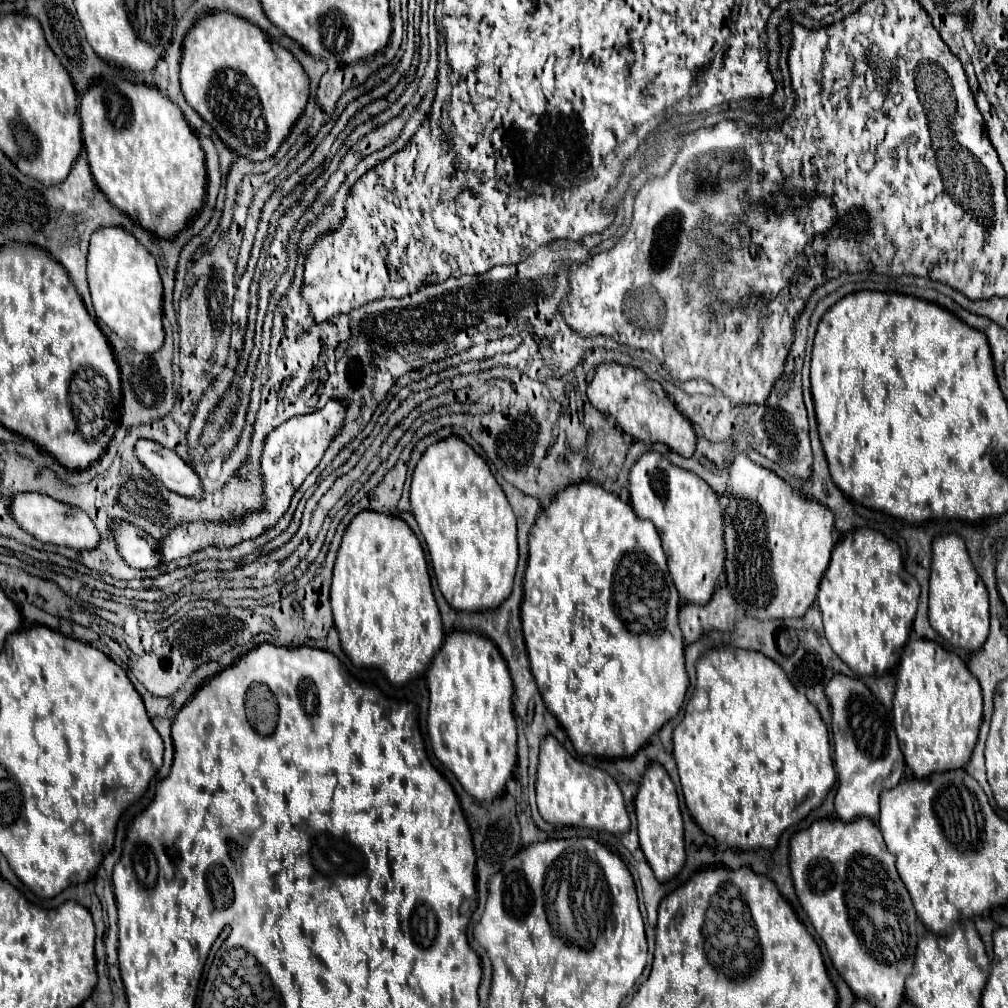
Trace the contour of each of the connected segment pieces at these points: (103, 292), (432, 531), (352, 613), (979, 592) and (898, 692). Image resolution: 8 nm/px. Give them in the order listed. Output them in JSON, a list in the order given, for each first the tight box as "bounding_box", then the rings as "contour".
[{"bounding_box":[88,228,164,354],"contour":[[[98,228],[90,238],[88,284],[96,316],[136,352],[154,354],[164,342],[162,282],[152,254],[124,228]]]},{"bounding_box":[410,436,518,610],"contour":[[[448,436],[434,442],[426,448],[414,468],[410,504],[420,532],[428,544],[436,582],[446,602],[454,610],[488,610],[490,606],[500,606],[512,590],[514,570],[518,564],[516,522],[510,504],[506,502],[506,494],[502,494],[502,488],[498,486],[484,458],[460,436]]]},{"bounding_box":[330,510,444,686],"contour":[[[362,510],[354,516],[354,520],[344,532],[336,556],[330,600],[334,612],[334,626],[340,632],[342,650],[352,660],[352,664],[380,668],[384,676],[396,686],[420,676],[430,664],[430,658],[434,658],[434,650],[442,646],[444,628],[430,588],[424,550],[412,528],[398,516],[378,514],[374,510]]]},{"bounding_box":[930,534,988,650],"contour":[[[942,534],[932,542],[930,564],[930,626],[952,646],[978,650],[988,638],[988,594],[978,578],[966,544],[958,534]]]},{"bounding_box":[894,640,982,778],"contour":[[[908,640],[894,690],[894,728],[914,776],[926,778],[934,772],[964,768],[978,742],[980,722],[982,690],[960,656],[932,640]]]}]

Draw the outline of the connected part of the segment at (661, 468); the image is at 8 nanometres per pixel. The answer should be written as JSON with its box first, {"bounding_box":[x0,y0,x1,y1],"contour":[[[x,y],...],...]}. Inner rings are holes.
{"bounding_box":[628,452,724,604],"contour":[[[644,452],[644,454],[634,462],[634,466],[630,468],[628,482],[630,482],[630,504],[632,504],[634,512],[636,512],[636,516],[642,518],[642,520],[650,520],[650,522],[654,522],[654,526],[656,526],[660,538],[662,538],[662,546],[664,546],[664,554],[666,554],[666,560],[668,560],[668,568],[670,568],[670,574],[672,574],[672,580],[674,580],[674,586],[676,586],[680,598],[682,598],[684,602],[692,602],[692,604],[706,604],[706,602],[710,600],[710,594],[716,590],[716,584],[718,584],[718,576],[720,576],[720,572],[724,570],[722,506],[718,504],[718,496],[716,496],[716,492],[714,492],[710,486],[706,486],[706,482],[702,482],[702,478],[698,478],[696,474],[690,474],[690,470],[682,470],[682,468],[674,466],[668,458],[664,458],[664,456],[658,454],[658,452]]]}

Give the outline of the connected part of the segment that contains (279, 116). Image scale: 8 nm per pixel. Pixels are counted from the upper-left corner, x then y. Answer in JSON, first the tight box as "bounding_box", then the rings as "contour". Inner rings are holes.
{"bounding_box":[180,10,308,162],"contour":[[[214,10],[204,12],[184,38],[180,86],[186,102],[214,128],[222,142],[238,156],[252,158],[252,162],[274,156],[308,100],[308,76],[292,52],[282,46],[274,46],[272,38],[246,18],[238,18],[238,14],[232,12]]]}

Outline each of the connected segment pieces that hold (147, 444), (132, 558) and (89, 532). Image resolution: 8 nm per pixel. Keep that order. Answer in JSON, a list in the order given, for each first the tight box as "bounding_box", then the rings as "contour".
[{"bounding_box":[134,440,200,498],"contour":[[[138,440],[134,446],[134,456],[168,490],[190,498],[200,496],[198,476],[176,452],[152,440]]]},{"bounding_box":[110,520,160,570],"contour":[[[110,520],[110,536],[116,544],[118,554],[130,568],[146,570],[160,564],[158,558],[154,558],[156,540],[142,528],[130,526],[130,522]]]},{"bounding_box":[8,494,100,550],"contour":[[[16,494],[8,500],[8,512],[12,520],[28,532],[32,538],[44,542],[44,544],[56,544],[56,546],[68,546],[74,550],[86,550],[86,548],[96,548],[100,534],[94,528],[92,520],[88,518],[86,512],[80,508],[68,506],[64,502],[58,502],[50,496],[44,494]]]}]

